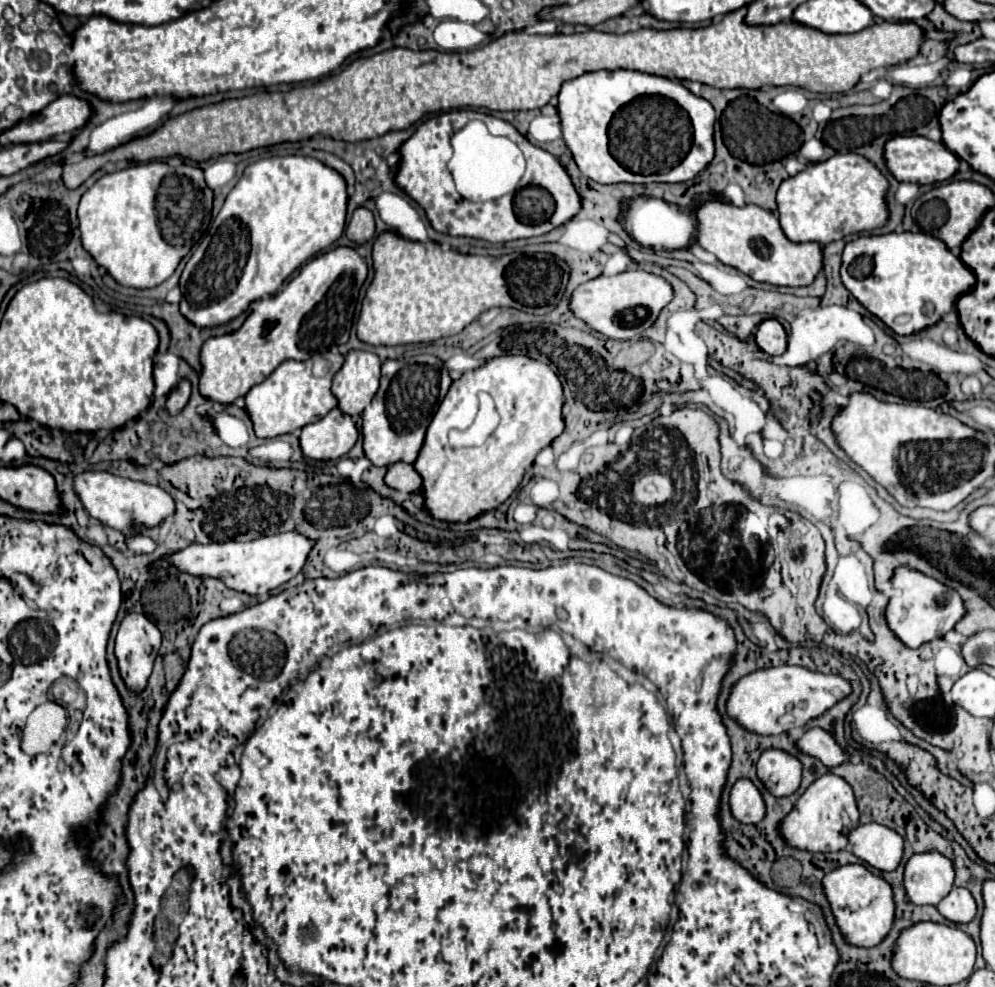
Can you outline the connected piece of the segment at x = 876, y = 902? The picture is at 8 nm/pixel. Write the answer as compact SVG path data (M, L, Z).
M848 864L828 872L822 878L822 890L834 914L836 926L852 946L874 946L890 932L894 922L894 894L890 884L868 872L862 864Z

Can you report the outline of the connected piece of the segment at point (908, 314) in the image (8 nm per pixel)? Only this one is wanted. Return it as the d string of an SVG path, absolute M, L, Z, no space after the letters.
M924 232L858 236L844 248L840 274L852 296L902 336L936 324L942 314L954 310L954 300L976 284L970 268L942 240Z

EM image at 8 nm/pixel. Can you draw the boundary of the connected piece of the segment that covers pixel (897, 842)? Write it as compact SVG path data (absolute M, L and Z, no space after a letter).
M870 822L848 832L848 848L872 868L892 872L902 860L902 836L888 826Z

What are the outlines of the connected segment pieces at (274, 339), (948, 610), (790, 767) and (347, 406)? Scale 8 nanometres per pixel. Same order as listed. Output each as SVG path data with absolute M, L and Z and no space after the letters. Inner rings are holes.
M338 246L330 252L324 252L312 260L308 260L300 272L284 284L284 288L268 300L256 302L256 308L246 318L240 330L224 336L216 336L206 340L206 344L200 350L200 394L218 404L232 404L238 396L246 396L248 390L260 382L264 382L284 360L308 360L314 354L326 352L332 346L340 346L348 342L350 328L354 324L356 304L358 304L358 292L366 280L368 266L364 258L356 254L354 248Z
M906 566L894 570L892 576L892 596L886 606L886 622L894 636L908 648L920 648L924 642L934 640L936 636L946 634L954 628L954 624L966 614L962 606L962 598L958 592L940 584L938 580L914 572Z
M766 750L758 760L758 778L772 796L790 796L802 780L802 764L784 750Z
M350 350L344 366L332 380L332 394L338 400L338 408L356 422L378 390L380 364L374 352Z

